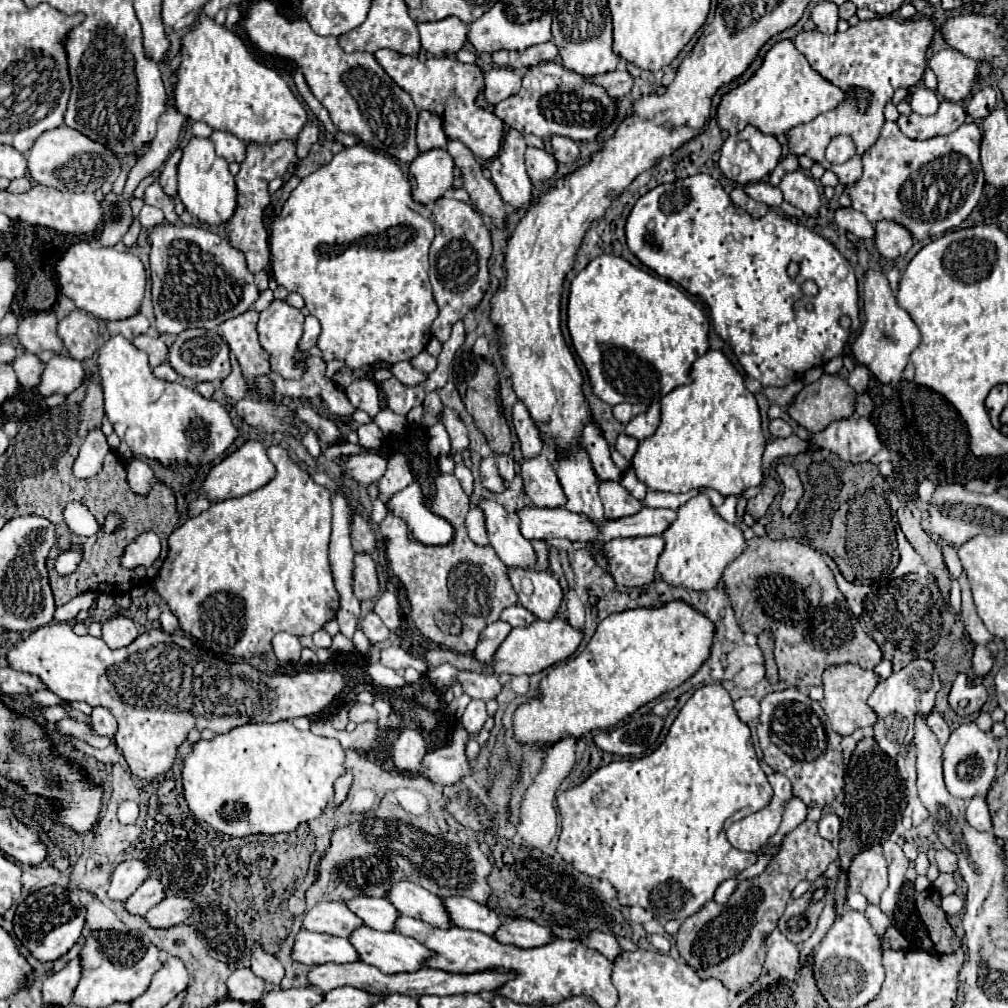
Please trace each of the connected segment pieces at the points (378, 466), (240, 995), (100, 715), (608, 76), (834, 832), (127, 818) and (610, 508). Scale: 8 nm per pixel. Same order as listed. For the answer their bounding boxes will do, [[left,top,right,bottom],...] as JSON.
[[342,455,386,485],[226,969,266,1003],[90,707,118,737],[590,69,634,99],[818,813,840,841],[119,801,139,823],[600,481,642,519]]

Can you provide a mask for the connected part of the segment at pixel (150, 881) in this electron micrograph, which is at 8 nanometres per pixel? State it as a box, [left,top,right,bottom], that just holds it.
[126,877,166,915]

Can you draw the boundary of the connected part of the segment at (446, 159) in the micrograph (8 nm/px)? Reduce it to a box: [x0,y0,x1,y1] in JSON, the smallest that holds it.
[408,149,454,205]

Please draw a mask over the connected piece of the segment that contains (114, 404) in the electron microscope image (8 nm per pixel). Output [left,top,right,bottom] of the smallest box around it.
[96,335,238,465]

